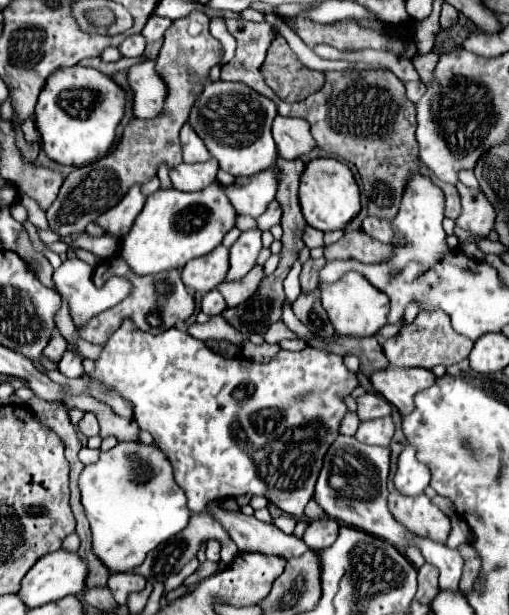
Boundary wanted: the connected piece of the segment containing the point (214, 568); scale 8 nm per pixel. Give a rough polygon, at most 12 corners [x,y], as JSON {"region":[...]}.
{"region":[[204,562],[184,580],[192,586],[218,572],[218,564]]}

